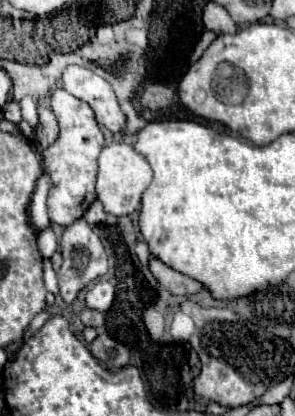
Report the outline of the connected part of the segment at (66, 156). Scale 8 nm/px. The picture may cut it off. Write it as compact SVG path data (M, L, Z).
M66 90L52 92L52 110L60 124L58 140L42 152L42 166L52 174L52 190L48 192L48 216L50 222L68 226L76 218L84 216L88 206L96 200L96 174L98 174L98 154L104 148L104 134L94 118L92 108L68 94Z

